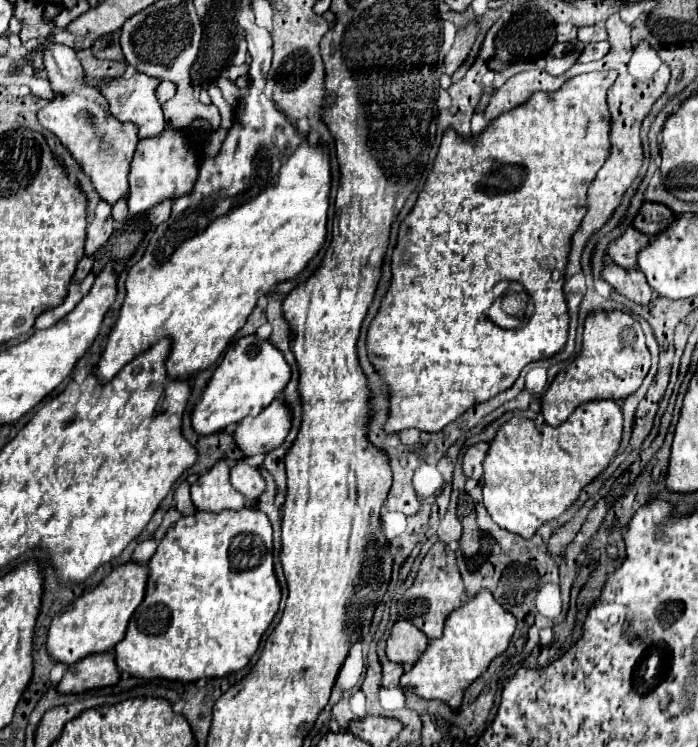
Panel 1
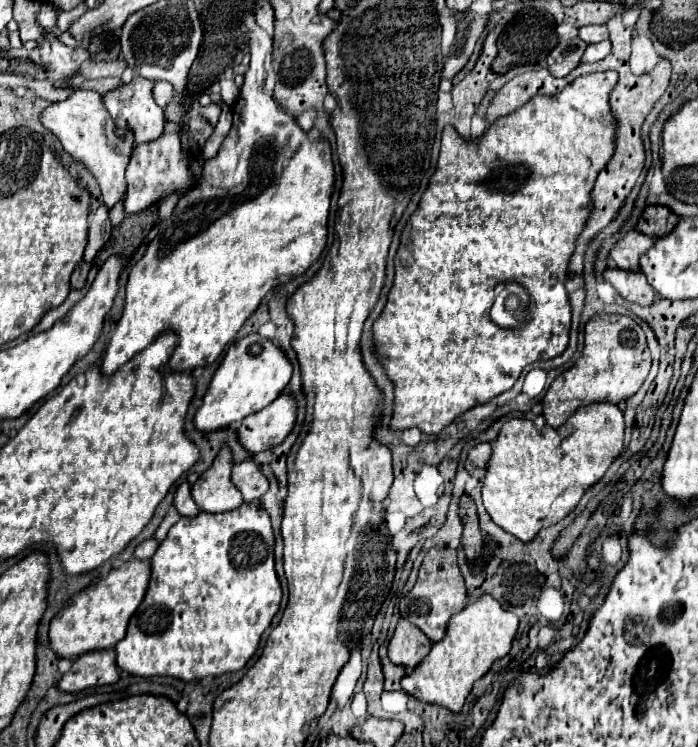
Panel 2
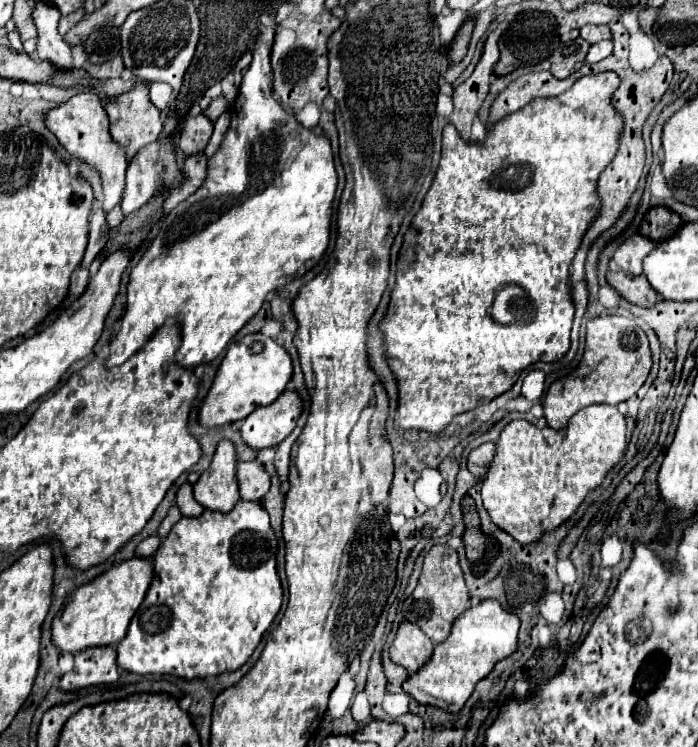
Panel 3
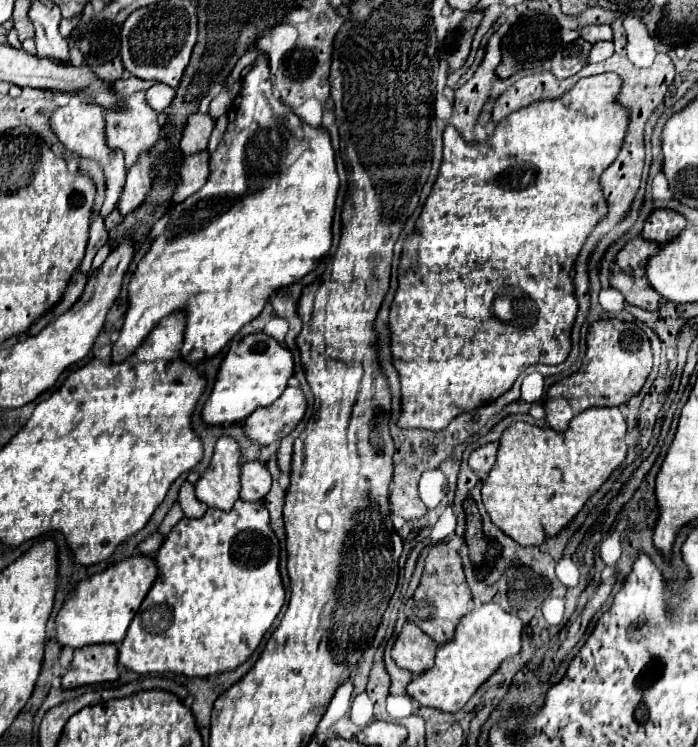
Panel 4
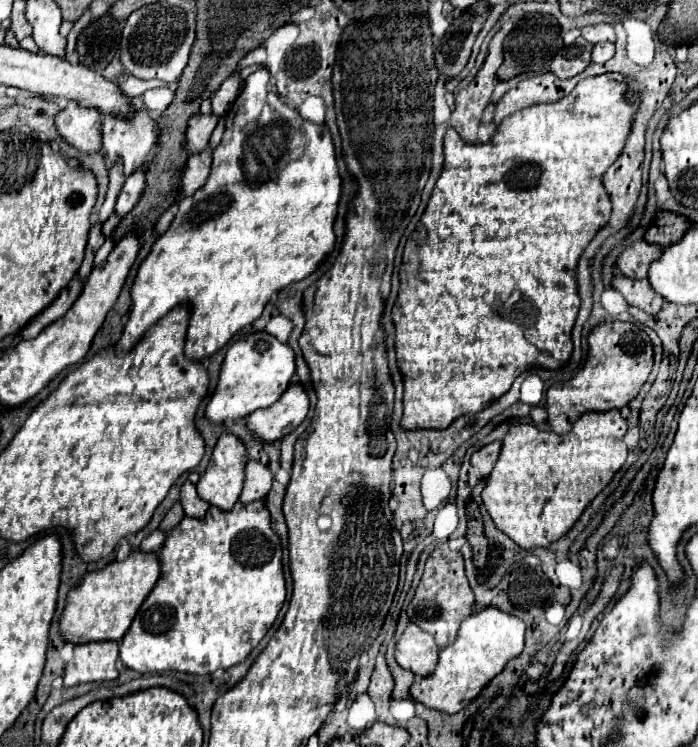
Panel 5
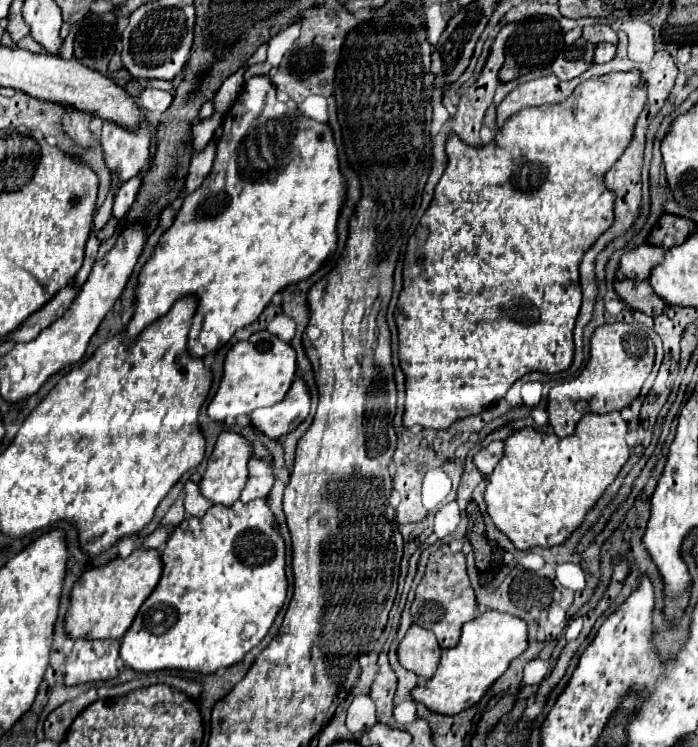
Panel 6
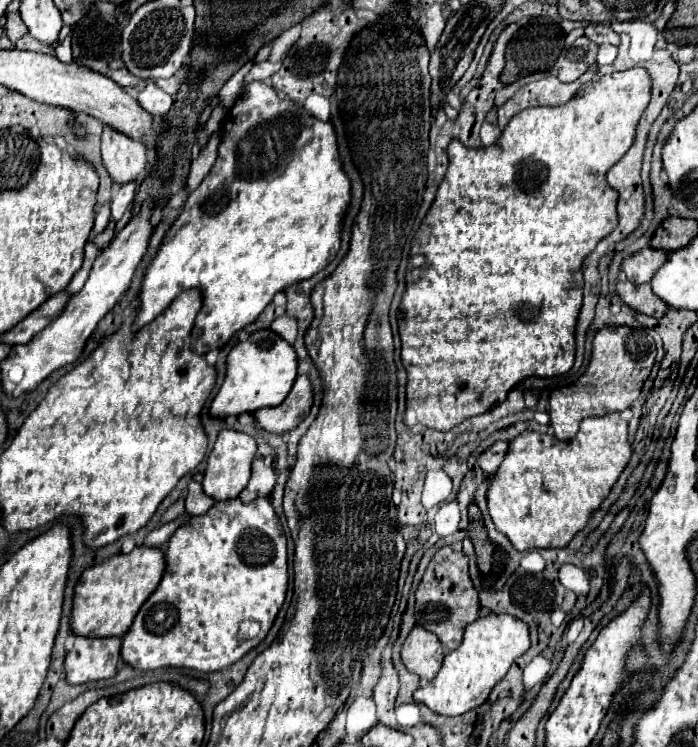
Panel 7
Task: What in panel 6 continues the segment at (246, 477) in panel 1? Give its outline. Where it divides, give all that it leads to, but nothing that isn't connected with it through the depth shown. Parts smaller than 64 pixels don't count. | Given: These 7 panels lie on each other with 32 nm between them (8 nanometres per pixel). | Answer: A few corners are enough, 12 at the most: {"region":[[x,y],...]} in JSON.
{"region":[[258,458],[248,462],[240,500],[266,498],[274,472]]}

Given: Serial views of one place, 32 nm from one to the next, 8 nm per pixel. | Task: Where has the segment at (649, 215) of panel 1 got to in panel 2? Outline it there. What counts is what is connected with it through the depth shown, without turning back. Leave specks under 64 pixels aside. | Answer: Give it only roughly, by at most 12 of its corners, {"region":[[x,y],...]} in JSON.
{"region":[[646,204],[636,228],[652,238],[672,232],[680,218]]}

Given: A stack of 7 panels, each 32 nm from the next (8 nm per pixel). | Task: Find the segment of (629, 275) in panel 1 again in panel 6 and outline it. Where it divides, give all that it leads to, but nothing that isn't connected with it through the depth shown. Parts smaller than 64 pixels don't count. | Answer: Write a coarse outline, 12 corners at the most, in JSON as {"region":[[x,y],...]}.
{"region":[[618,278],[614,290],[630,308],[648,316],[664,310],[664,300],[648,282],[628,286]]}

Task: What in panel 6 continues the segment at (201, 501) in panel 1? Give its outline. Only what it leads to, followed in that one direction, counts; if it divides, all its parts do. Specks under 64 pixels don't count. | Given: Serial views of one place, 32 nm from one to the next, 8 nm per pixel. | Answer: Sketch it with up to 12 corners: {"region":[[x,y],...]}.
{"region":[[222,432],[200,480],[212,504],[232,506],[248,480],[252,446]]}

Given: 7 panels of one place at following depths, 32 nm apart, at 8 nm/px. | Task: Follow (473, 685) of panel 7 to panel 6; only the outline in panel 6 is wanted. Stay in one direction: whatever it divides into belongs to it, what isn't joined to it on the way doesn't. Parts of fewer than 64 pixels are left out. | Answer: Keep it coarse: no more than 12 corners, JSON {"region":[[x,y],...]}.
{"region":[[486,610],[412,690],[432,712],[482,700],[526,646],[524,620]]}

